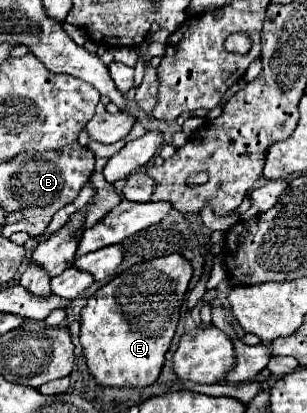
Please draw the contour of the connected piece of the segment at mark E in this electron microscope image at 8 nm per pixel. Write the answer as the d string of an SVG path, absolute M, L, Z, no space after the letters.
M170 253L132 265L88 299L80 313L80 343L90 373L100 385L148 387L158 379L190 279L192 263L180 253Z

